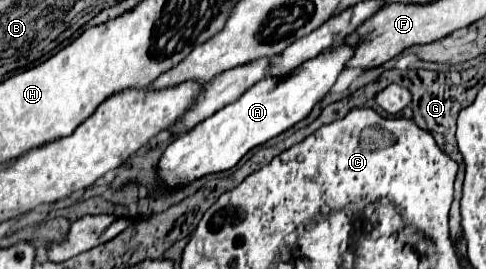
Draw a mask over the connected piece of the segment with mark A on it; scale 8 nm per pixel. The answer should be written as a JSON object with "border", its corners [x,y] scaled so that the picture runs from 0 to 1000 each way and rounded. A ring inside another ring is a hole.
{"border":[[[700,160],[691,175],[679,175],[675,190],[663,190],[658,212],[638,219],[634,234],[621,234],[617,249],[609,249],[609,264],[601,264],[601,279],[588,279],[584,294],[568,294],[564,279],[551,279],[539,301],[531,301],[523,323],[514,323],[490,375],[457,398],[440,428],[432,428],[428,442],[420,442],[416,457],[407,457],[387,502],[362,509],[342,546],[342,561],[337,561],[337,576],[333,576],[329,606],[325,606],[325,636],[329,636],[333,673],[342,688],[350,688],[350,695],[370,695],[370,688],[383,688],[383,680],[416,658],[416,651],[465,636],[465,628],[481,621],[519,546],[556,524],[560,509],[584,494],[588,480],[597,480],[601,465],[609,465],[613,450],[621,450],[642,413],[642,398],[683,331],[683,316],[691,309],[695,279],[712,249],[716,219],[724,219],[728,182],[733,182],[733,167]]]}

